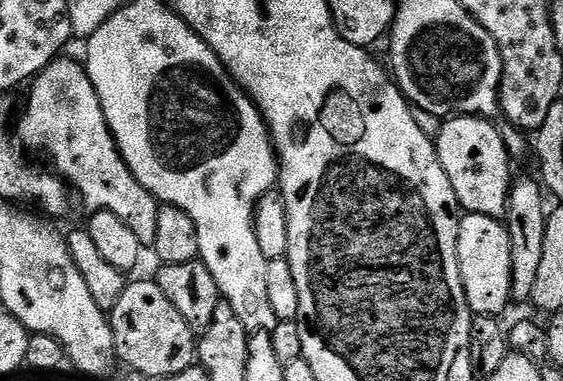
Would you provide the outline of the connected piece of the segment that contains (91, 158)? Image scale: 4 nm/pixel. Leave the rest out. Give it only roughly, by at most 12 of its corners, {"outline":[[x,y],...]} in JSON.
{"outline":[[59,56],[29,83],[27,151],[112,212],[143,248],[159,201],[132,176],[85,65]]}

